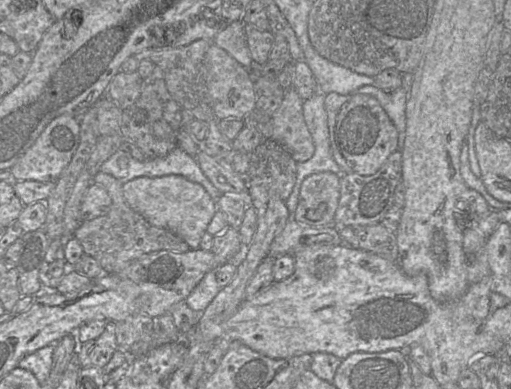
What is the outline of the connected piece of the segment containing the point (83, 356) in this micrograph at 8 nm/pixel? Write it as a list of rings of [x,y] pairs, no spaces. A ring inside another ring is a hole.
[[[108,322],[103,333],[98,338],[79,345],[74,360],[81,367],[103,369],[116,351],[116,323]]]

